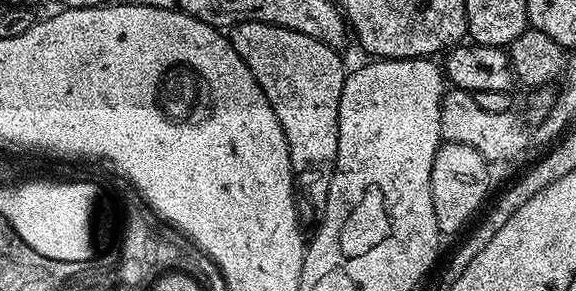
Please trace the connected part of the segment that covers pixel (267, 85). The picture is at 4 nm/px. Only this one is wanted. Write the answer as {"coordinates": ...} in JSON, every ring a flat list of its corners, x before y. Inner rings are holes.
{"coordinates":[[247,21,241,25,233,25,230,40,234,51,242,55,242,63,250,67,258,87,270,99,270,107,274,107,274,115,278,115,278,123,282,123,282,131,286,135,286,143,290,151,290,163,295,184,299,192,308,197,323,199,328,196,332,166,338,151,338,107,342,99,342,87,346,76,346,68,340,62,341,54,335,49,326,47,326,43,318,43,318,39,310,39,310,35,302,35,302,31,290,31,286,27,278,27,270,23]]}

